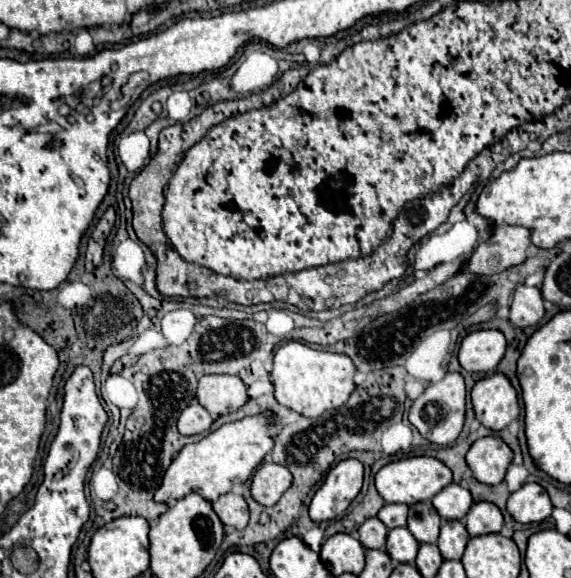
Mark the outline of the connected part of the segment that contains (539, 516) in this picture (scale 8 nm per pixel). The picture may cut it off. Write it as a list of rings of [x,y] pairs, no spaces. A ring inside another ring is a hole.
[[[526,483],[508,497],[506,509],[518,523],[540,523],[550,517],[554,507],[538,483]]]

